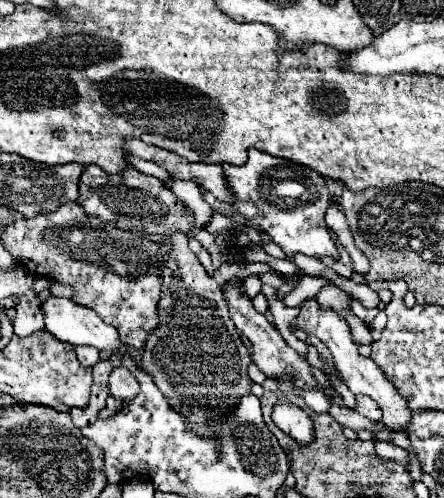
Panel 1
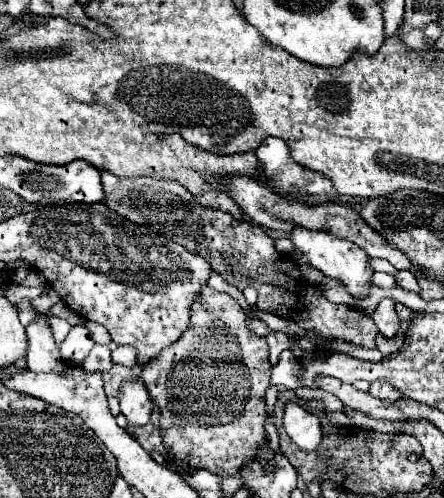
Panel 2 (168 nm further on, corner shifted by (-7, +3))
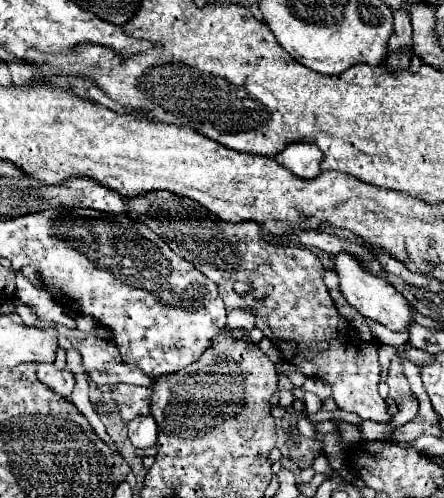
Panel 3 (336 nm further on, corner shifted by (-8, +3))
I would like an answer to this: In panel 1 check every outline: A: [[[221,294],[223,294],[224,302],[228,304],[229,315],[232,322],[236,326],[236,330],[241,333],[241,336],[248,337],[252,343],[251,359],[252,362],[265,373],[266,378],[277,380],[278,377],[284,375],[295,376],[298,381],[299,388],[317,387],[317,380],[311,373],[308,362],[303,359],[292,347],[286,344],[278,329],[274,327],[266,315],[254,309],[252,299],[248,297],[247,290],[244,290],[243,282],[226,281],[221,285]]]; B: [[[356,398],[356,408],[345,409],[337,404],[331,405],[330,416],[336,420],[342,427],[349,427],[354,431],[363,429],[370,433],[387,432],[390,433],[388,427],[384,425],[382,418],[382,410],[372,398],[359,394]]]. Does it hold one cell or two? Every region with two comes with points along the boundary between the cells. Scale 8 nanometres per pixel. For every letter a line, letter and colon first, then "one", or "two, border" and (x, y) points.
A: one
B: two, border (354, 410), (374, 421), (381, 420)

